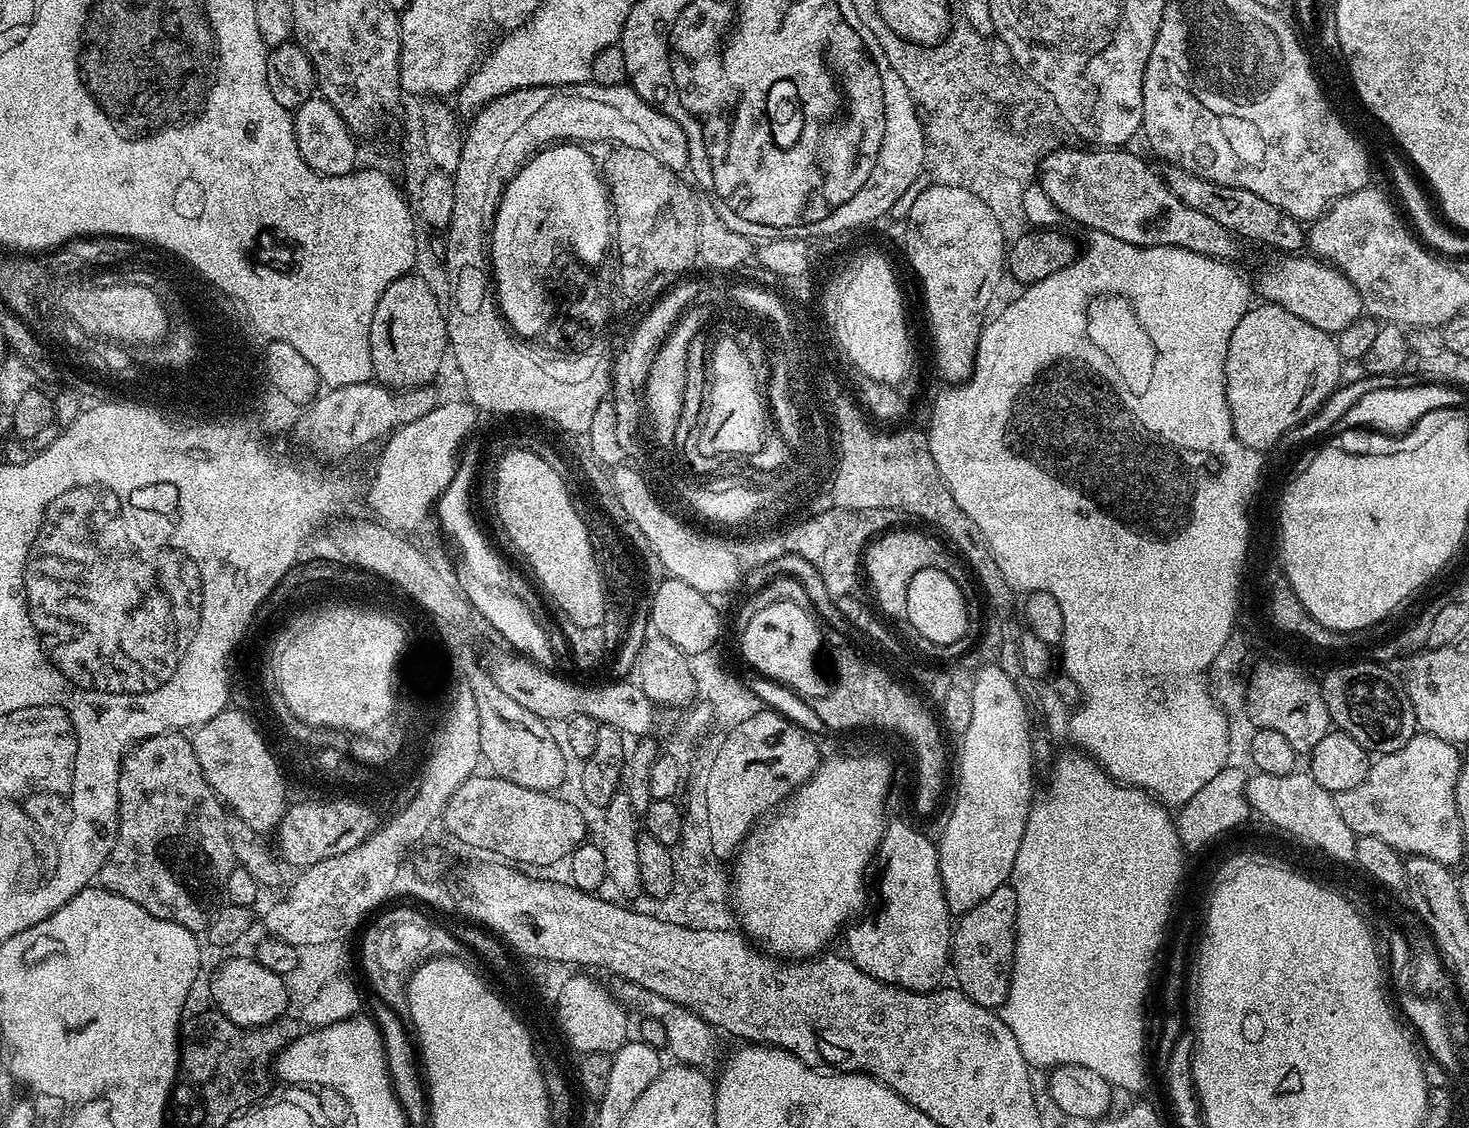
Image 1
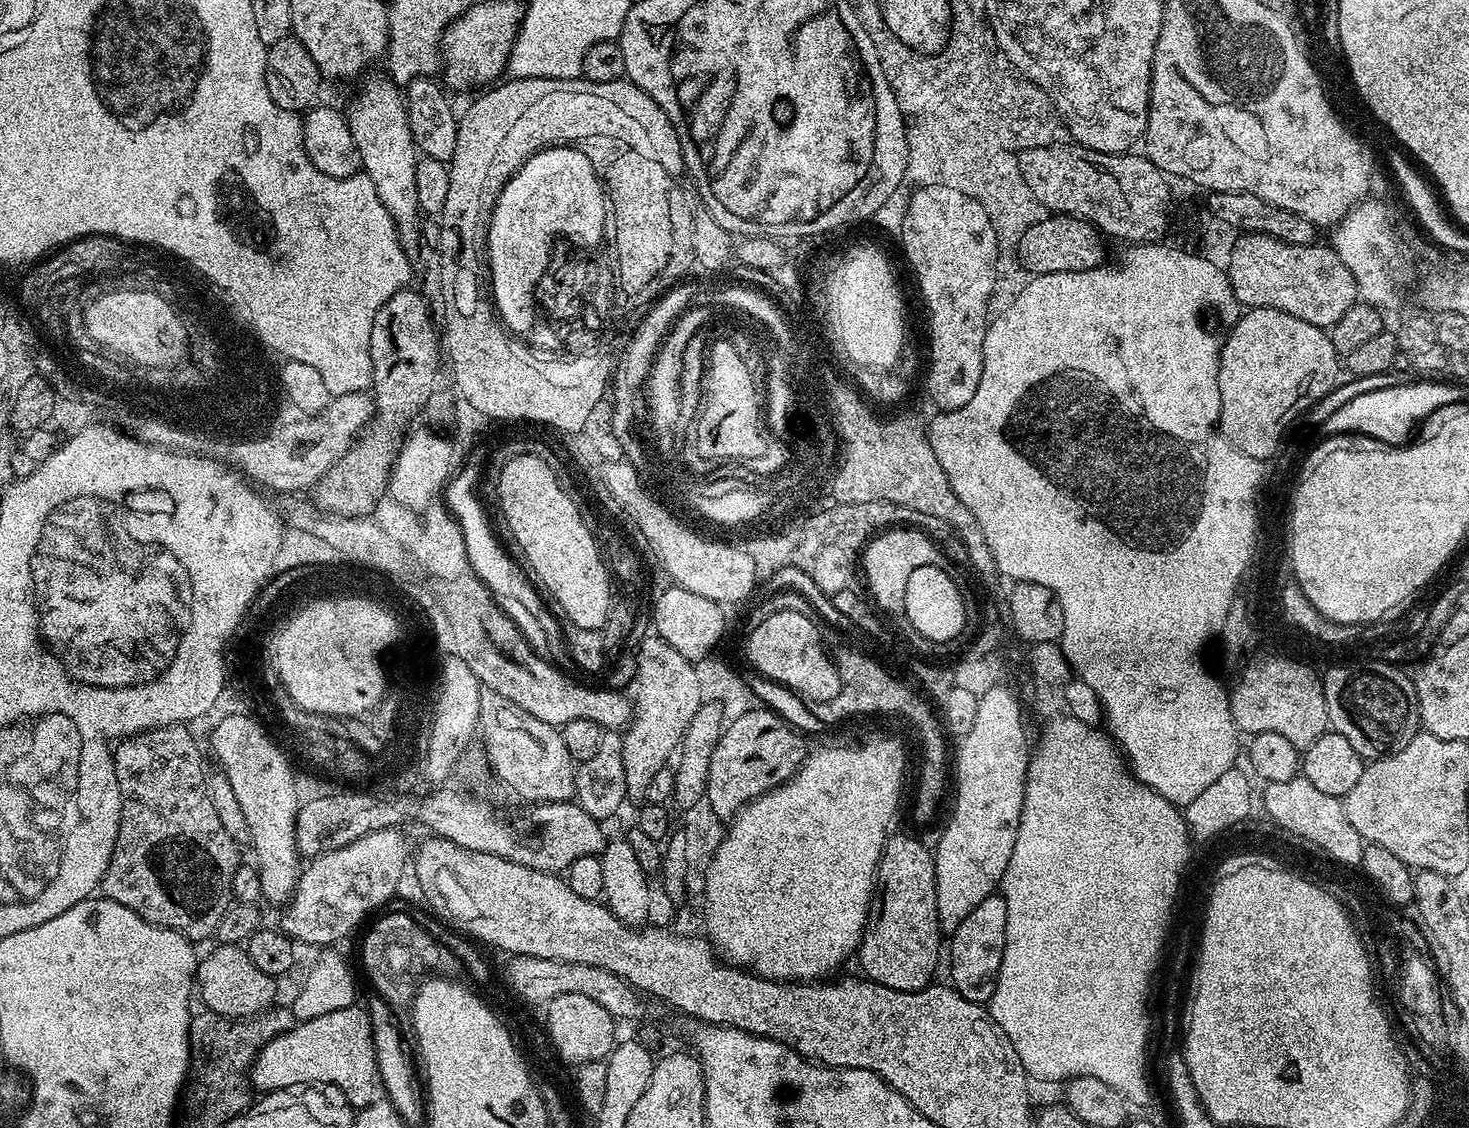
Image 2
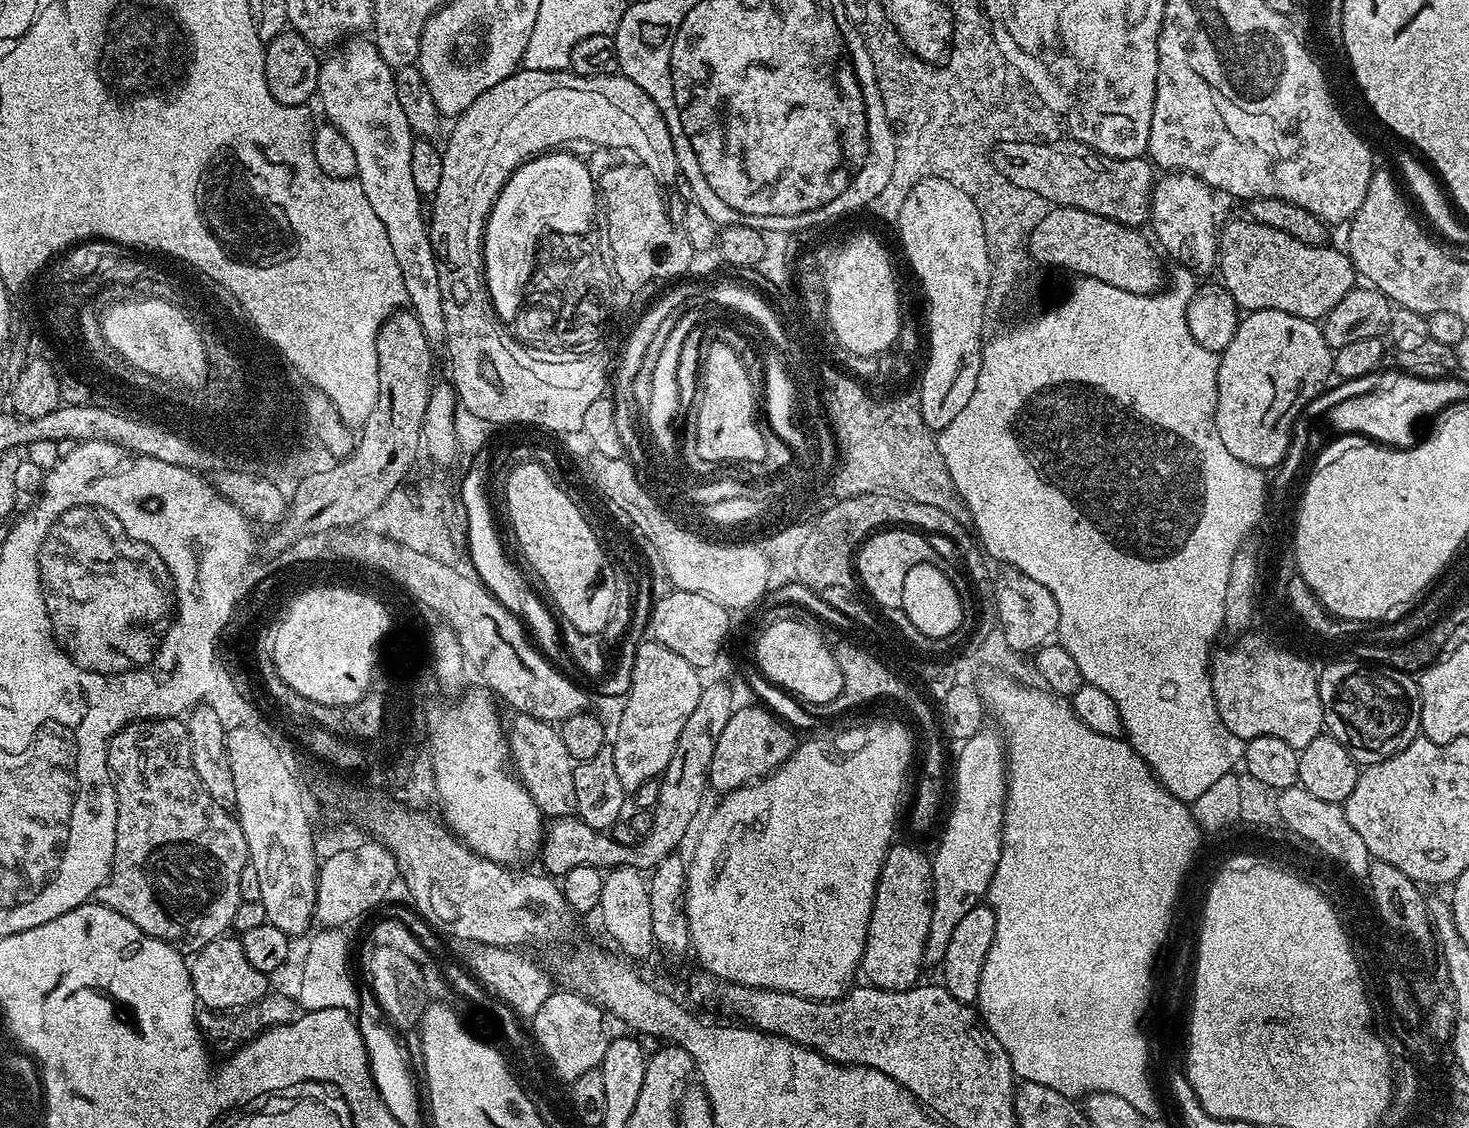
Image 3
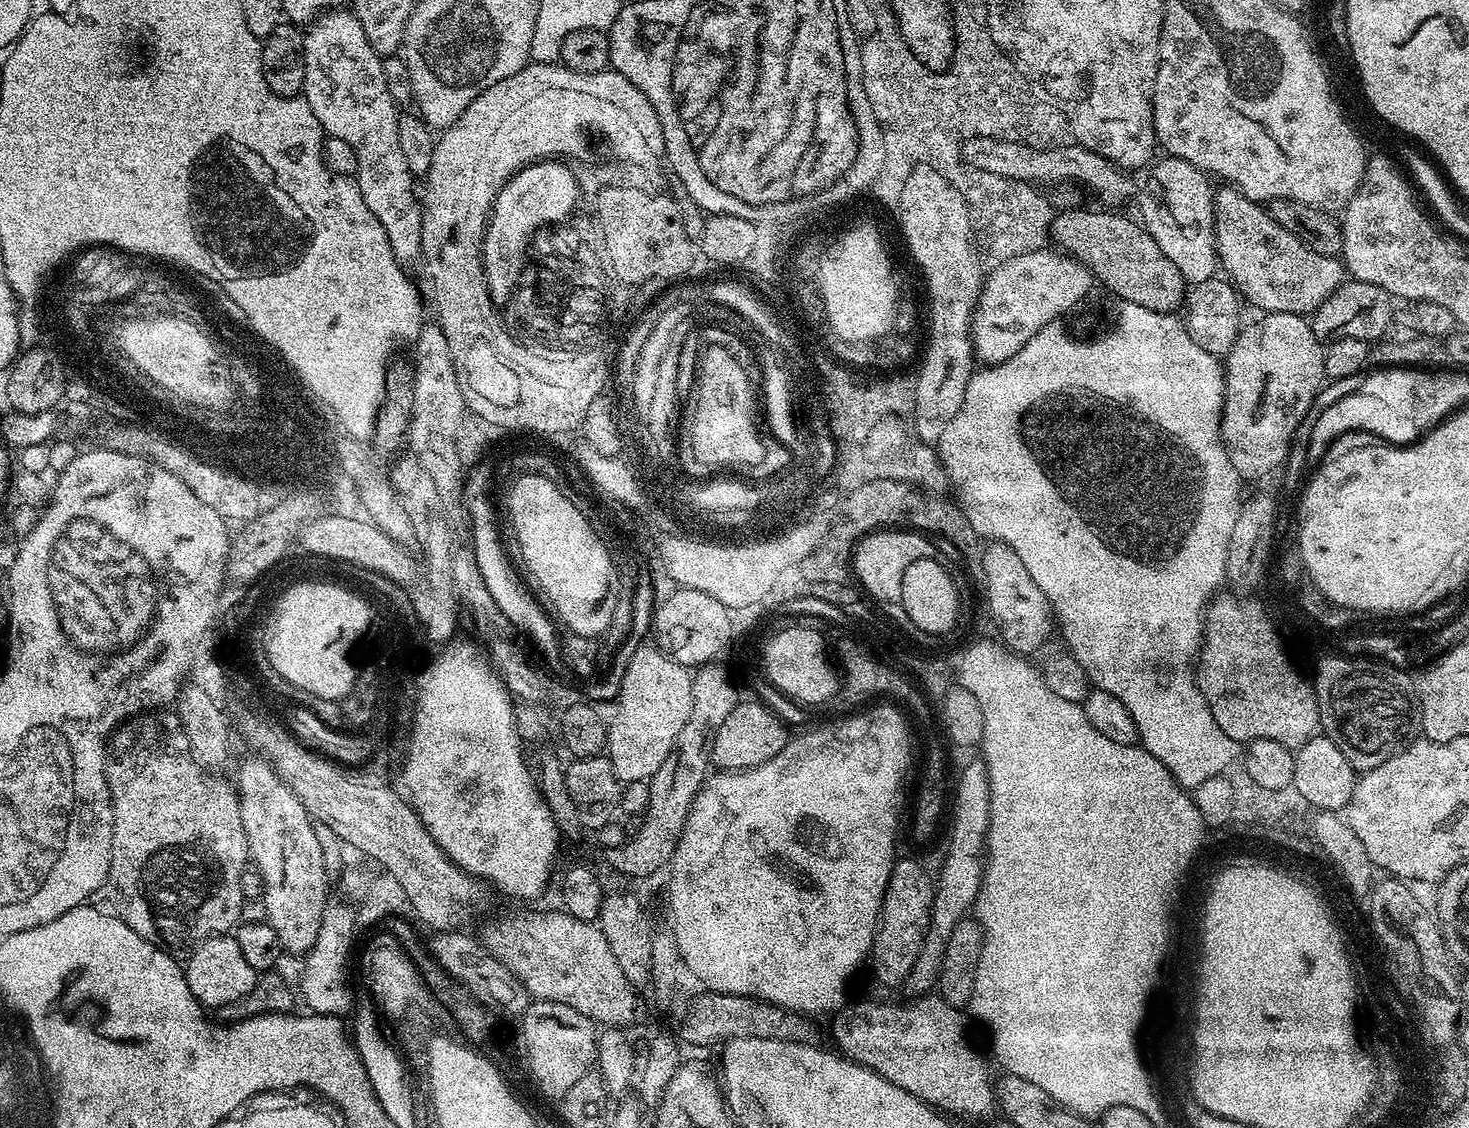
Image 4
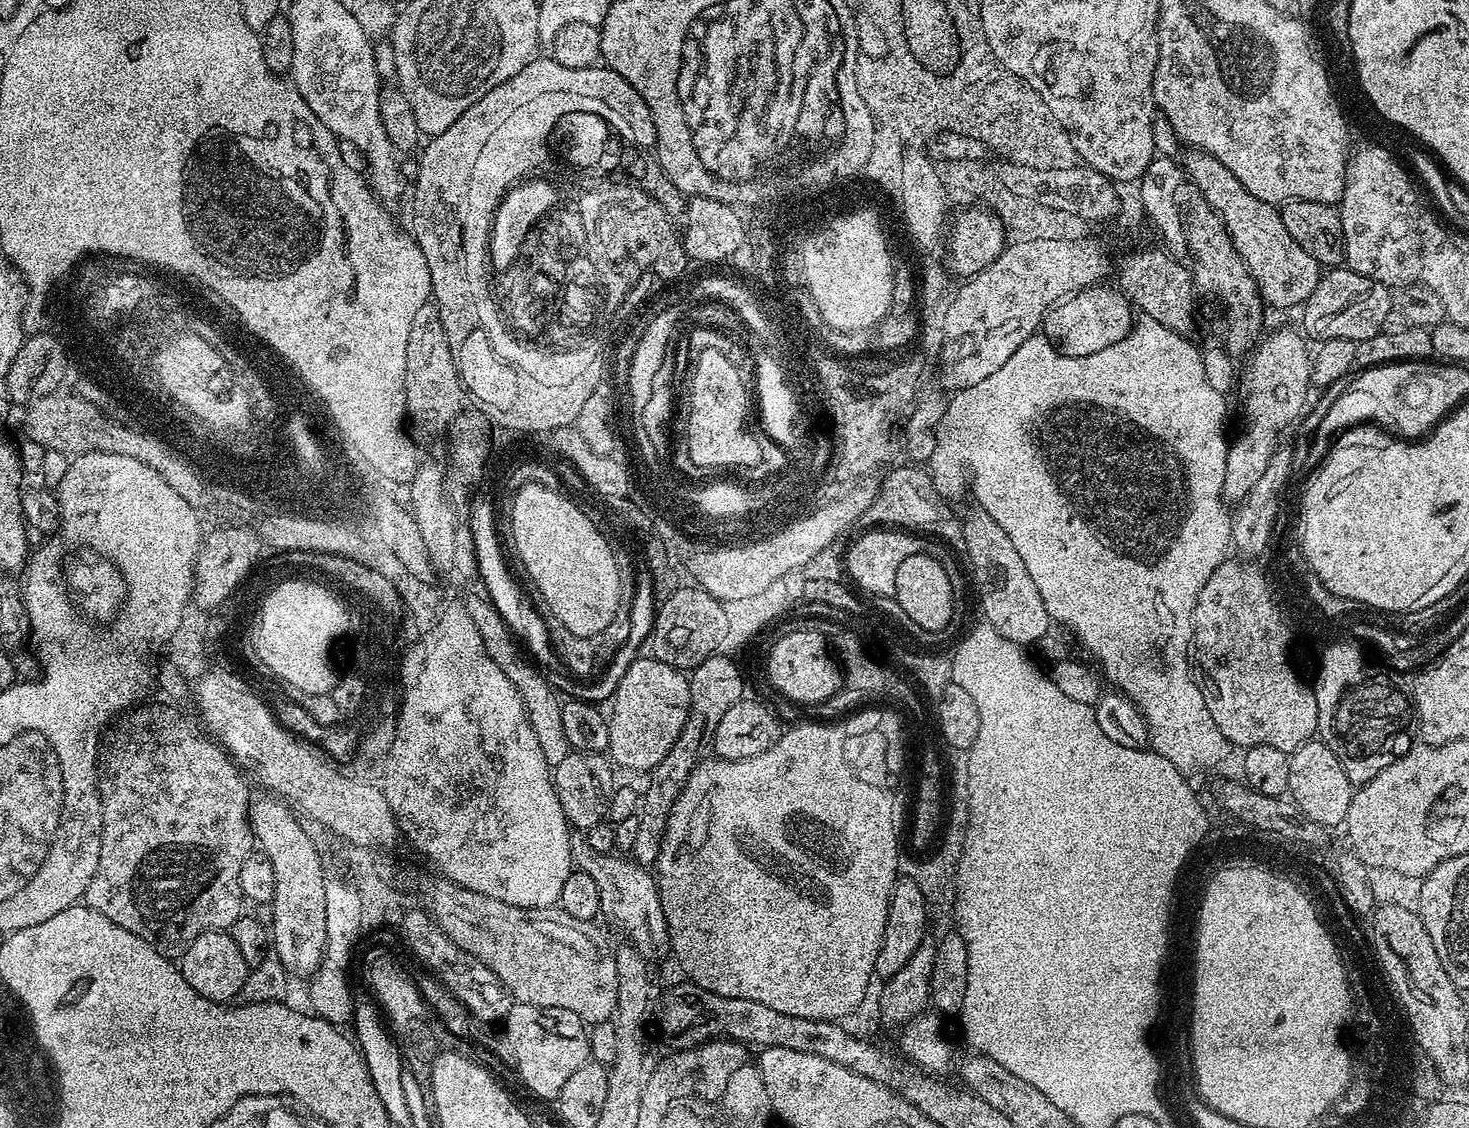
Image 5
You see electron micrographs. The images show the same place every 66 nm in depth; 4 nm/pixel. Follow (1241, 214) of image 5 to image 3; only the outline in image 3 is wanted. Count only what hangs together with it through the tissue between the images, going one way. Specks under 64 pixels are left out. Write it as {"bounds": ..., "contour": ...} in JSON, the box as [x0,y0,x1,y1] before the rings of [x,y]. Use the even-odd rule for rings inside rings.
{"bounds":[1218,216,1358,321],"contour":[[[1242,216],[1222,226],[1219,231],[1218,273],[1220,280],[1239,309],[1256,312],[1258,309],[1276,309],[1283,313],[1294,314],[1295,317],[1319,321],[1331,312],[1357,285],[1358,277],[1352,260],[1343,249],[1332,248],[1331,245],[1310,246],[1299,242],[1290,234],[1270,226],[1264,226],[1256,220]]]}

